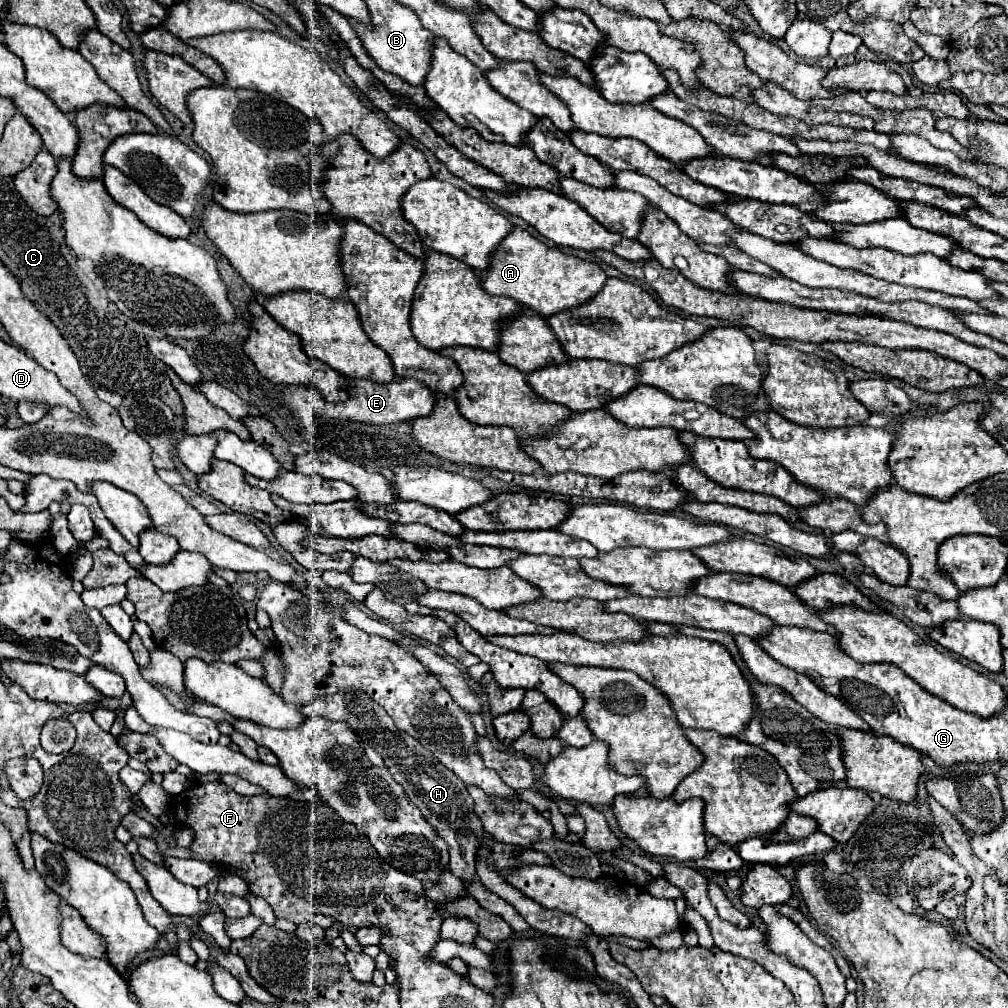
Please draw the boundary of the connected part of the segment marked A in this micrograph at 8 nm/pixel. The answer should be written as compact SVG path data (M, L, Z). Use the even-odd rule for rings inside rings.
M513 227L511 233L497 245L489 257L489 267L481 273L481 285L487 293L509 297L543 317L589 301L605 281L607 275L597 263L547 247L521 227Z

